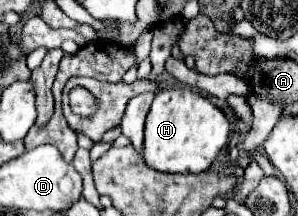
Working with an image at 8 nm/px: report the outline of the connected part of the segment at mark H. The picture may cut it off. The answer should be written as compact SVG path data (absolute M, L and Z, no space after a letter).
M182 87L158 91L144 129L142 157L150 169L162 173L202 173L226 147L230 137L230 123L224 113L196 91Z

